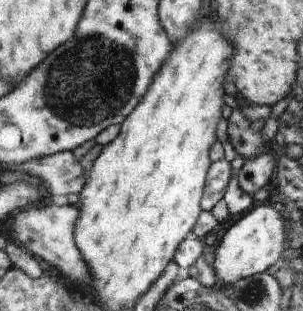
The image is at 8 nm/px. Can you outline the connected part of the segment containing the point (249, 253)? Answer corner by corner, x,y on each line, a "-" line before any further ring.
262,204
254,207
238,219
216,245
214,263
211,266
215,269
217,281
226,287
244,278
266,272
270,265
278,263
278,259
281,259
282,245
286,245
282,215
278,215
278,211
273,209
272,205

